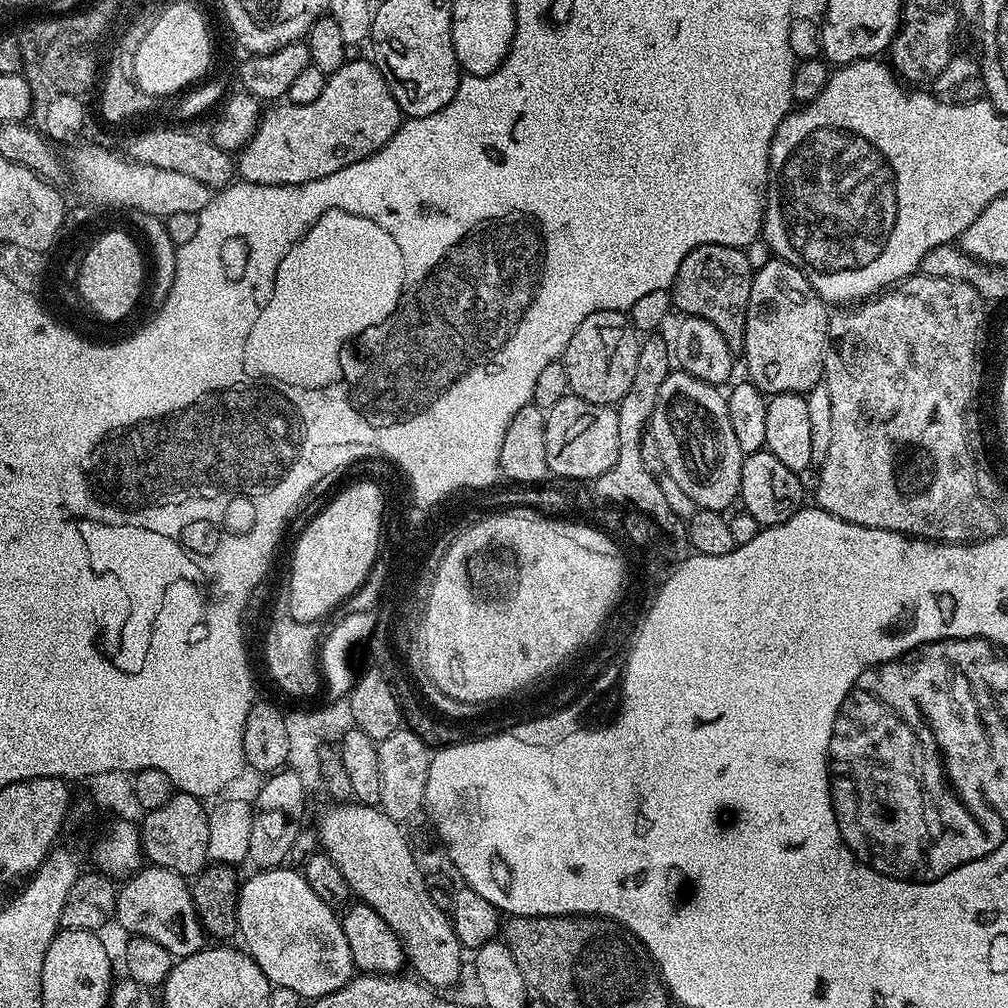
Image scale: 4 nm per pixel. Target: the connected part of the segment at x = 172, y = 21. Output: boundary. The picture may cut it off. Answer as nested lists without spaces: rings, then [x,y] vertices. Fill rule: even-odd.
[[[185,4],[174,6],[172,12],[167,12],[164,20],[158,22],[157,28],[152,28],[150,35],[143,39],[134,61],[134,81],[146,95],[175,97],[205,79],[209,69],[206,66],[204,27],[197,20],[195,12]]]

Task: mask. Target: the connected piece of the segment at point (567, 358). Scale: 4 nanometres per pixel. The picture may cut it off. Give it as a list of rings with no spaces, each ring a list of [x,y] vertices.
[[[602,310],[590,314],[586,322],[574,330],[562,357],[566,378],[570,378],[569,393],[595,404],[619,404],[626,390],[630,390],[630,382],[634,382],[641,343],[641,337],[633,328],[631,319],[623,311]]]

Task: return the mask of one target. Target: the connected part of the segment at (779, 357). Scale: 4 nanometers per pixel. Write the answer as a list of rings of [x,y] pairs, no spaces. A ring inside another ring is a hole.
[[[768,258],[764,265],[757,267],[752,273],[752,285],[750,286],[750,306],[746,310],[746,326],[744,327],[744,350],[742,359],[744,359],[744,368],[748,371],[747,379],[759,392],[765,394],[775,394],[778,392],[799,392],[808,394],[815,384],[821,383],[824,374],[824,358],[828,354],[830,347],[828,342],[828,321],[830,319],[829,305],[824,303],[823,298],[810,286],[806,274],[801,268],[796,268],[790,262],[779,258]]]

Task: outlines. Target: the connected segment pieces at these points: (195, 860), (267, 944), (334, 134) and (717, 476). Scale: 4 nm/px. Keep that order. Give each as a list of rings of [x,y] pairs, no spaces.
[[[176,792],[170,798],[170,802],[166,802],[166,806],[158,806],[158,810],[143,813],[144,821],[139,821],[138,824],[140,847],[149,865],[177,872],[179,876],[185,878],[195,878],[206,867],[209,863],[207,843],[210,842],[210,833],[208,825],[209,809],[206,806],[204,808],[204,804],[205,801],[199,796]]]
[[[281,866],[264,871],[253,871],[249,880],[240,885],[236,923],[239,935],[244,935],[243,947],[256,965],[266,974],[266,978],[278,988],[292,988],[301,998],[315,998],[334,994],[346,986],[354,975],[354,965],[350,954],[350,942],[346,942],[344,925],[337,913],[306,882],[303,871],[292,866]]]
[[[349,59],[337,72],[329,75],[326,90],[314,102],[305,104],[277,103],[263,113],[260,125],[238,153],[238,176],[249,184],[305,184],[326,178],[354,162],[372,156],[399,130],[402,113],[394,94],[388,89],[375,62]]]
[[[683,370],[669,372],[666,382],[662,382],[662,390],[658,390],[658,402],[650,421],[650,435],[662,454],[665,473],[682,486],[687,496],[694,498],[697,509],[722,513],[732,502],[740,499],[742,462],[746,454],[738,446],[738,438],[730,426],[728,397],[717,385],[702,382]]]

